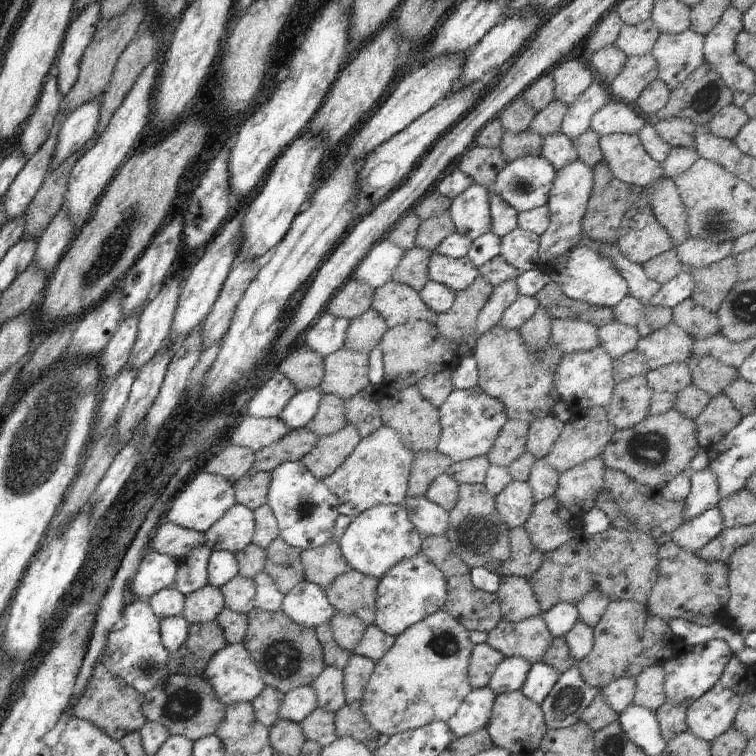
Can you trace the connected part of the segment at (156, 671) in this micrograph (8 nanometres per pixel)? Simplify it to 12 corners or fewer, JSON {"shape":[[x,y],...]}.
{"shape":[[128,600],[102,665],[144,696],[170,675],[159,619]]}

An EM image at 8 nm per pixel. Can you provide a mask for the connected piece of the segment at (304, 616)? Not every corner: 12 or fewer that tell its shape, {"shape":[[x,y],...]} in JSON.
{"shape":[[307,581],[283,596],[281,611],[314,630],[335,614],[325,592]]}

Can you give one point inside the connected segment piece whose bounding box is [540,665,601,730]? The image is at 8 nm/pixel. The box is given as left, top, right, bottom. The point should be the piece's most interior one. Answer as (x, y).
(564, 705)

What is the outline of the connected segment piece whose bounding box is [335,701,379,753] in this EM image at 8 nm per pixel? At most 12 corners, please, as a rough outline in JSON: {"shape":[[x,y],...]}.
{"shape":[[358,701],[335,713],[335,736],[351,737],[372,753],[379,733],[361,714]]}

